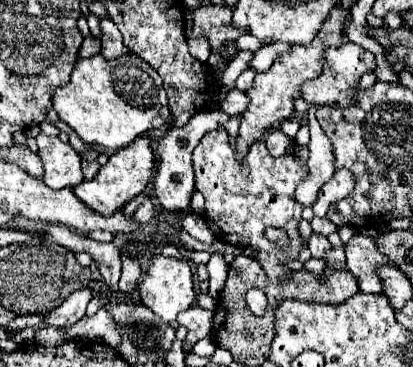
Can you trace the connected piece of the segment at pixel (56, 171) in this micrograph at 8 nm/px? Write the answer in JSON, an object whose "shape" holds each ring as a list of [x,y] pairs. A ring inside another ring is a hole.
{"shape":[[[38,134],[38,156],[44,162],[44,182],[50,188],[66,188],[76,186],[84,180],[80,168],[80,154],[64,144],[58,136]]]}

